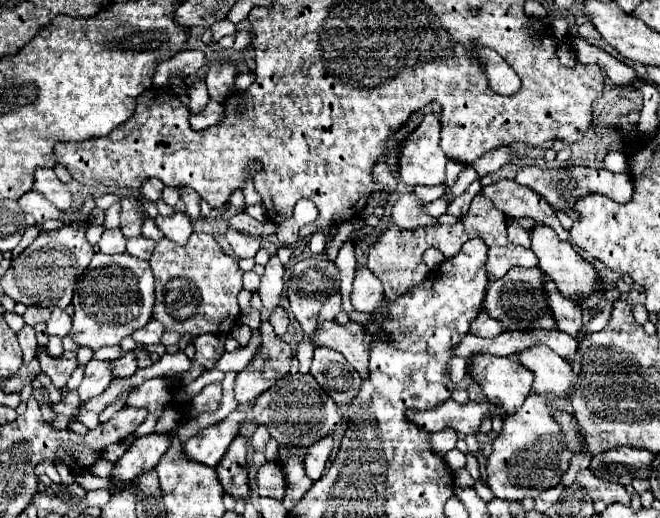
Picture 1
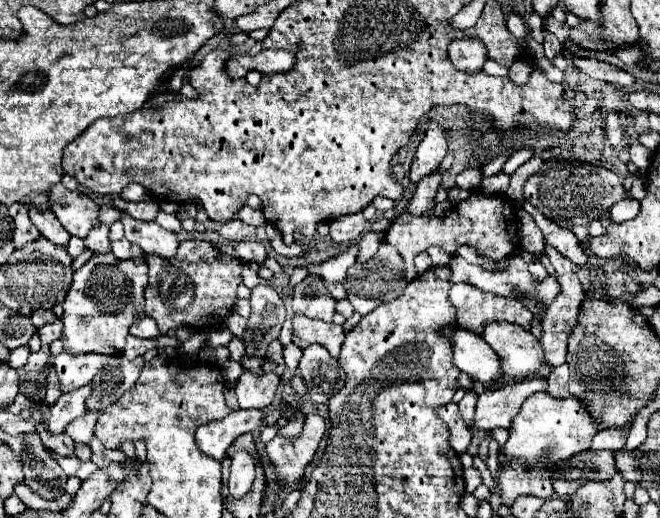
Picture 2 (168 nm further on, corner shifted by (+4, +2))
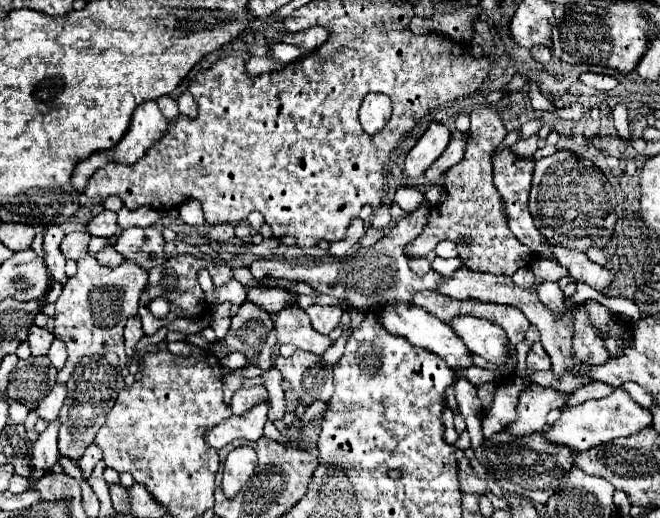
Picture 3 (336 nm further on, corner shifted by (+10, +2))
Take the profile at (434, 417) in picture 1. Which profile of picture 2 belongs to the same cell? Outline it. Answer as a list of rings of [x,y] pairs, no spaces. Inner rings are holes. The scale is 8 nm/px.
[[[530,376],[526,380],[504,384],[500,388],[488,388],[482,392],[482,396],[478,396],[474,428],[486,432],[494,428],[510,430],[514,414],[518,414],[524,400],[534,392],[548,392],[548,382],[544,378]]]

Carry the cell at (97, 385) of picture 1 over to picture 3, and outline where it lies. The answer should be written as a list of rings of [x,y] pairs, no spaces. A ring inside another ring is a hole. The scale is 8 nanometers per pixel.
[[[60,420],[50,422],[48,428],[44,432],[40,432],[34,450],[32,450],[32,482],[36,482],[38,478],[42,478],[42,474],[52,468],[58,460],[58,448],[56,448],[56,440],[58,440],[58,428],[60,428]]]

